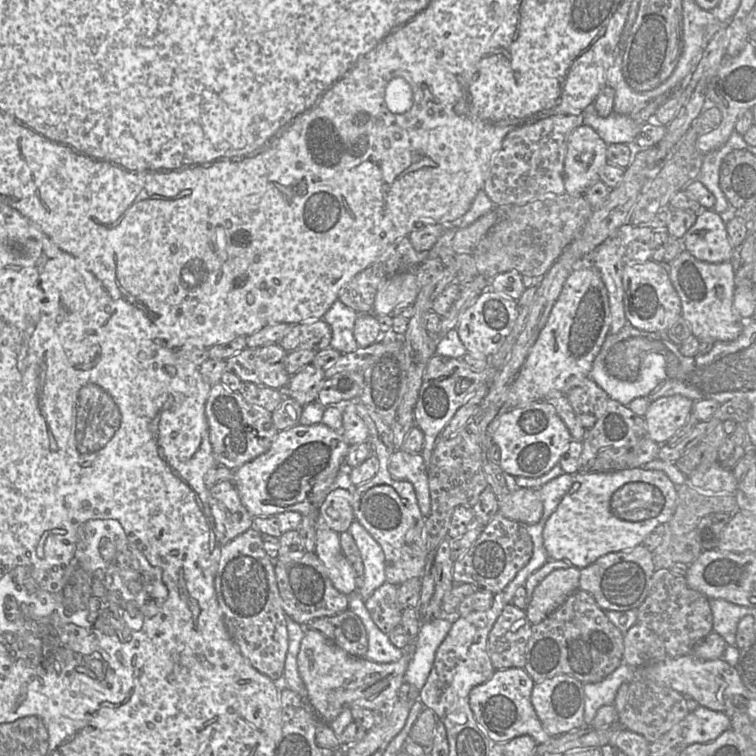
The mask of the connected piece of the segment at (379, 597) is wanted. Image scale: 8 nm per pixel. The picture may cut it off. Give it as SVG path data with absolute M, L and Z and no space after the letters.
M386 581L365 601L372 620L386 635L401 626L402 611L397 605L398 587Z

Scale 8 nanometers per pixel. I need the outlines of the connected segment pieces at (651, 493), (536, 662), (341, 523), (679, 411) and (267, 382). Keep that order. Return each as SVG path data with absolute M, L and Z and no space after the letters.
M635 468L635 469L628 469L628 470L621 470L621 471L612 471L612 472L581 472L578 471L574 474L569 474L570 476L575 476L576 480L575 483L573 483L569 488L567 493L564 495L564 497L561 499L561 501L559 502L558 506L556 507L556 509L552 512L552 514L544 521L543 523L543 544L546 550L546 553L549 557L549 559L551 560L564 560L564 561L568 561L569 563L571 563L571 565L575 568L585 568L587 566L589 566L590 564L594 563L598 558L600 558L601 556L604 556L608 553L613 553L613 552L619 552L622 550L628 550L628 549L632 549L638 545L643 544L645 538L660 524L664 524L664 523L668 523L671 518L673 517L673 514L675 512L676 509L676 504L677 504L677 486L669 479L669 477L662 471L658 471L658 470L649 470L649 469L645 469L645 468Z
M578 588L543 621L532 624L524 670L535 683L562 674L584 684L598 683L624 663L623 653L623 633L608 619L594 597Z
M346 476L339 478L338 484L325 498L317 520L337 533L347 532L355 521L351 506L351 487L346 483Z
M681 395L659 398L650 403L644 416L648 437L659 445L666 444L686 424L694 402Z
M278 344L247 347L225 360L227 371L236 374L242 382L284 391L291 378L282 364L287 353Z

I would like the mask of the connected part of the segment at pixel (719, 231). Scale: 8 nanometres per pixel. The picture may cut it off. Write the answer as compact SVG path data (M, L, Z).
M712 209L698 213L695 224L685 233L681 242L685 251L709 263L728 262L734 251L725 221Z

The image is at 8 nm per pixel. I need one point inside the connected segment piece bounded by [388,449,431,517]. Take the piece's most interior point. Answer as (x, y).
(403, 466)

